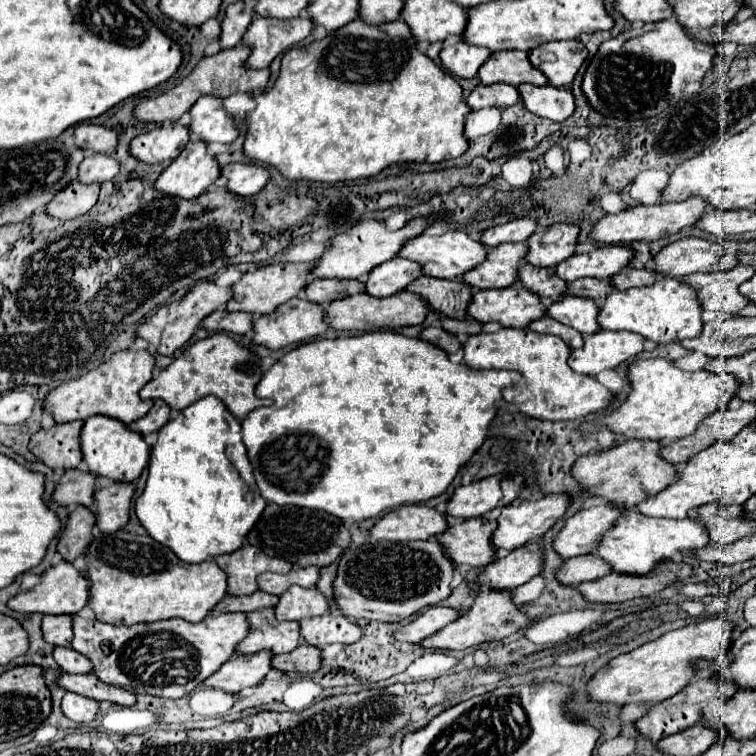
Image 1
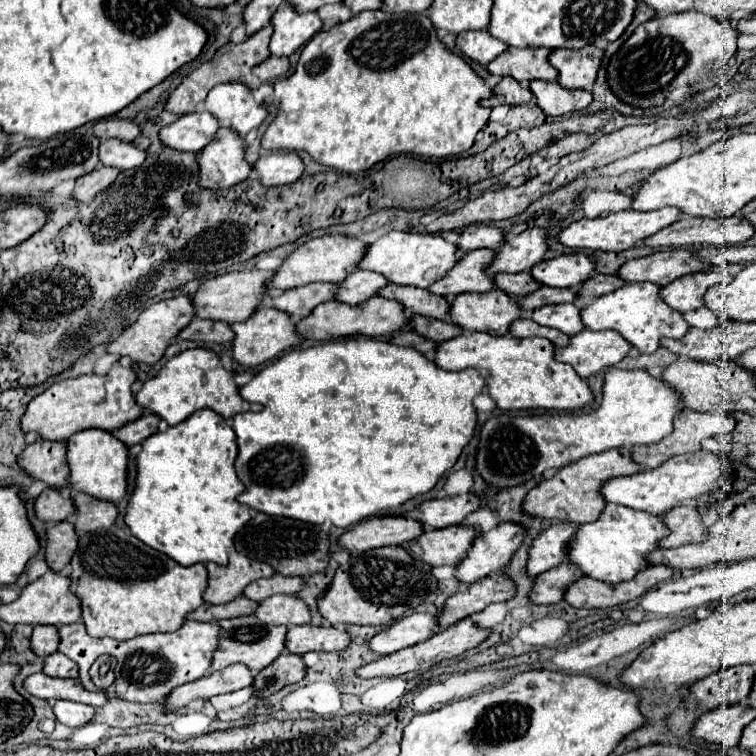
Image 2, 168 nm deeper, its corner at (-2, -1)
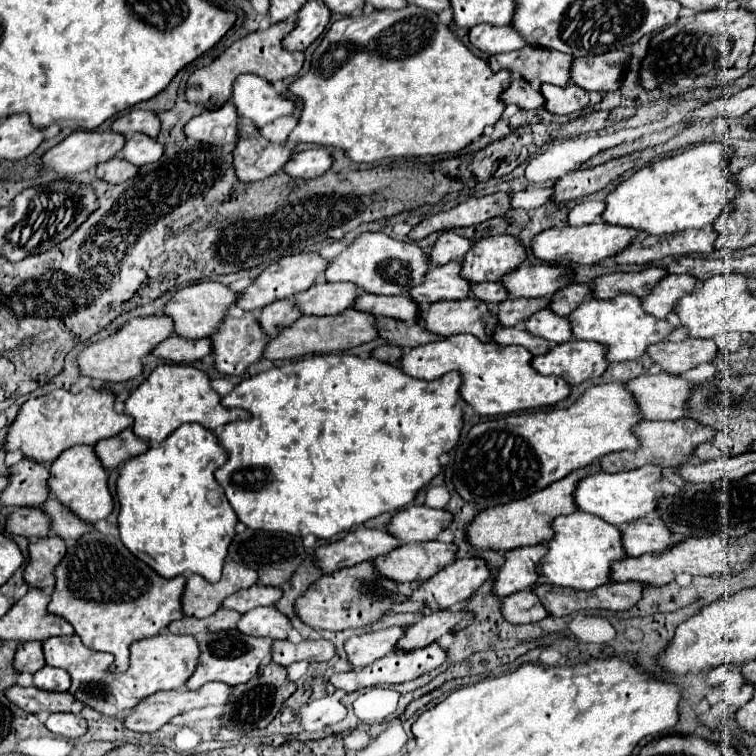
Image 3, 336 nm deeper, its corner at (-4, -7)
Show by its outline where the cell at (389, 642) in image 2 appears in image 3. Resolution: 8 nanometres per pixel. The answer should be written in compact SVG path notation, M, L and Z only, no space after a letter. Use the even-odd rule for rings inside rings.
M387 627L381 631L371 631L351 637L345 643L349 663L355 669L361 669L389 653L395 653L397 651L395 645L403 637L403 631L407 631L407 627Z

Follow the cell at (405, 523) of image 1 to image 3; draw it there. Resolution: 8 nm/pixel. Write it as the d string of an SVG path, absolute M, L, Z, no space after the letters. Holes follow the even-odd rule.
M355 529L327 547L319 547L315 551L315 563L325 573L333 573L337 569L353 567L361 561L385 555L391 549L397 549L399 545L401 543L395 541L387 531Z

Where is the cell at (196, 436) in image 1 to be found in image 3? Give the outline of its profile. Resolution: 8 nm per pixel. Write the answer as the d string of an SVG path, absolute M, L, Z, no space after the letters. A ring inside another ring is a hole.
M195 423L181 425L147 453L129 459L117 479L123 545L163 577L199 573L211 583L219 581L239 519L227 499L217 507L209 505L205 491L219 491L213 473L225 461L227 451L219 445L217 435Z

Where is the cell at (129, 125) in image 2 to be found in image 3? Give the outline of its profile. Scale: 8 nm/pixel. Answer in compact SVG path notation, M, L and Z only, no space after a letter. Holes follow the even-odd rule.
M127 111L113 121L111 131L119 133L119 135L147 133L149 137L155 139L159 133L159 125L161 125L159 117L151 111Z

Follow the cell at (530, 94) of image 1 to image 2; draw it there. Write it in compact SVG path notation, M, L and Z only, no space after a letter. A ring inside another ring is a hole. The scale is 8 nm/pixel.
M531 81L531 91L537 99L537 105L553 117L581 111L593 101L593 95L589 91L565 89L555 81Z

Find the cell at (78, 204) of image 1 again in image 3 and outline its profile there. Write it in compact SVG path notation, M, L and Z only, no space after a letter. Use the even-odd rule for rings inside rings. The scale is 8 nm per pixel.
M113 157L113 159L105 161L105 163L101 163L95 171L97 171L97 179L107 181L111 185L119 185L119 183L135 177L137 167L131 165L131 163L127 163L127 161L121 161L121 159Z

